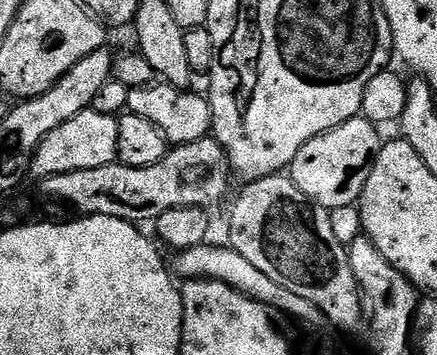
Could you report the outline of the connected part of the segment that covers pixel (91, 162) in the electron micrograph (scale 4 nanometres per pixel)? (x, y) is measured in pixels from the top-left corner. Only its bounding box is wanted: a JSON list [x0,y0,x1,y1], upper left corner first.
[31,110,118,180]

